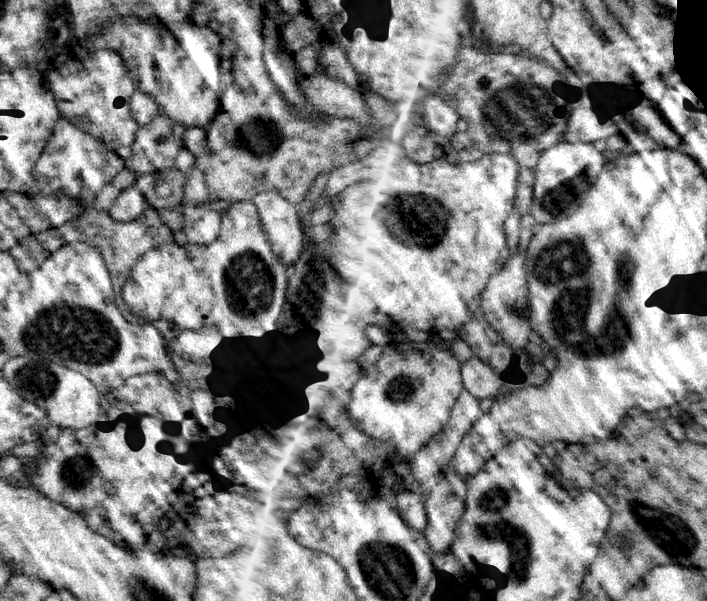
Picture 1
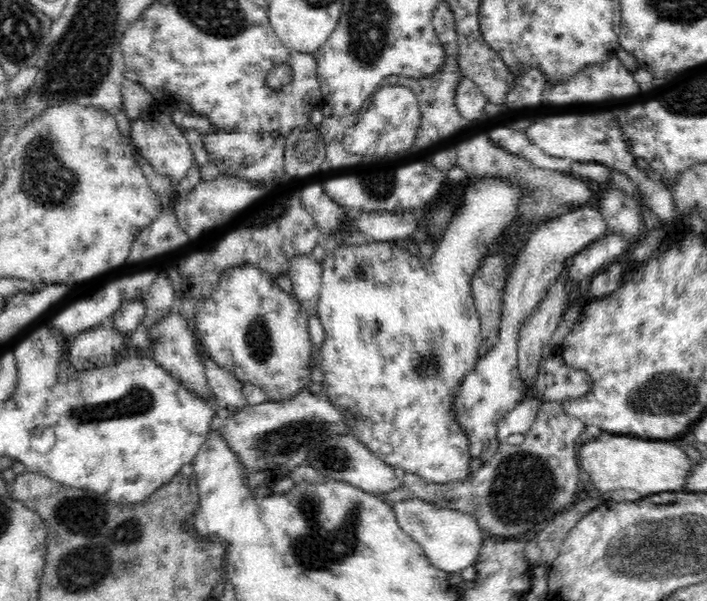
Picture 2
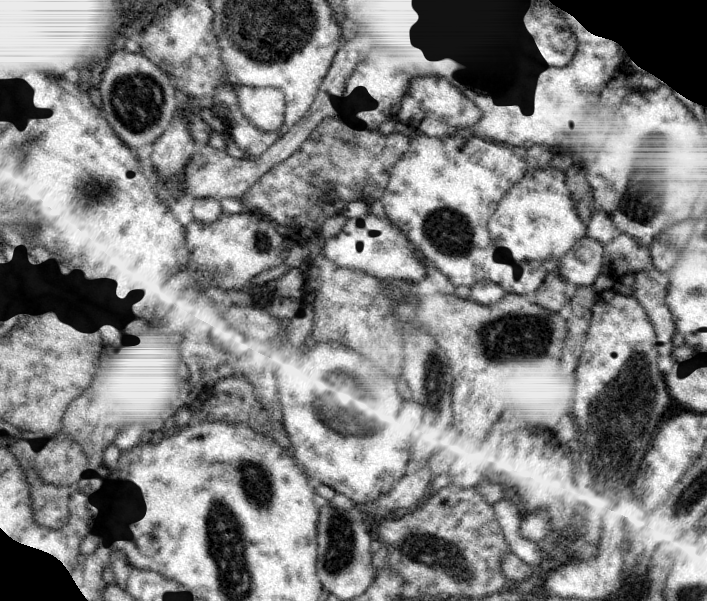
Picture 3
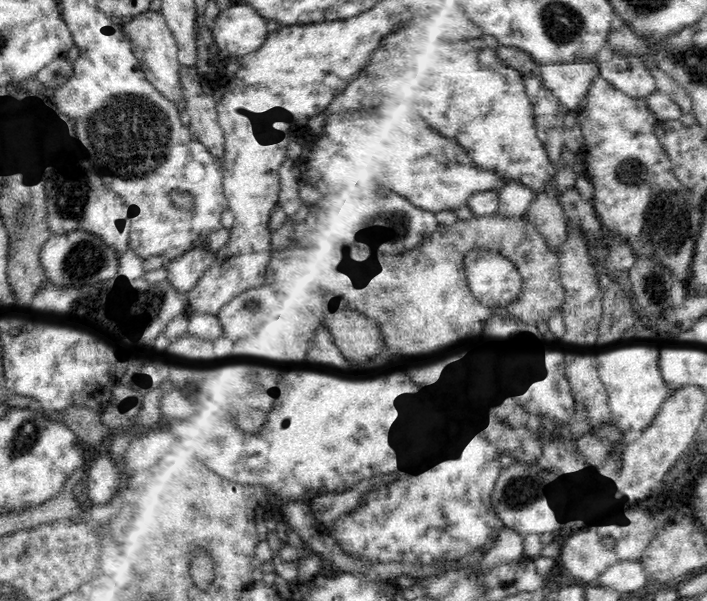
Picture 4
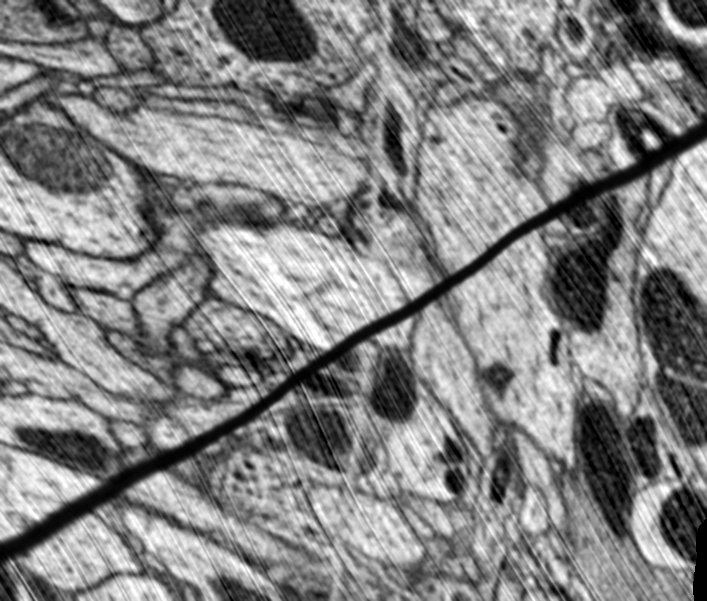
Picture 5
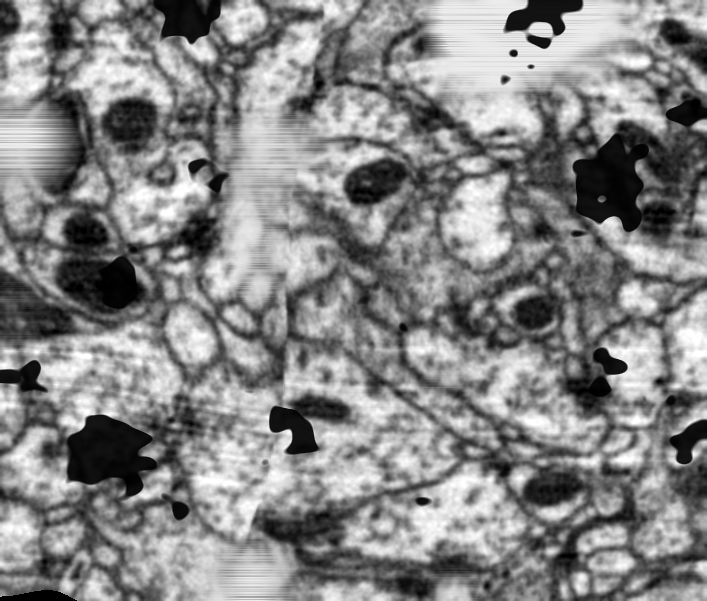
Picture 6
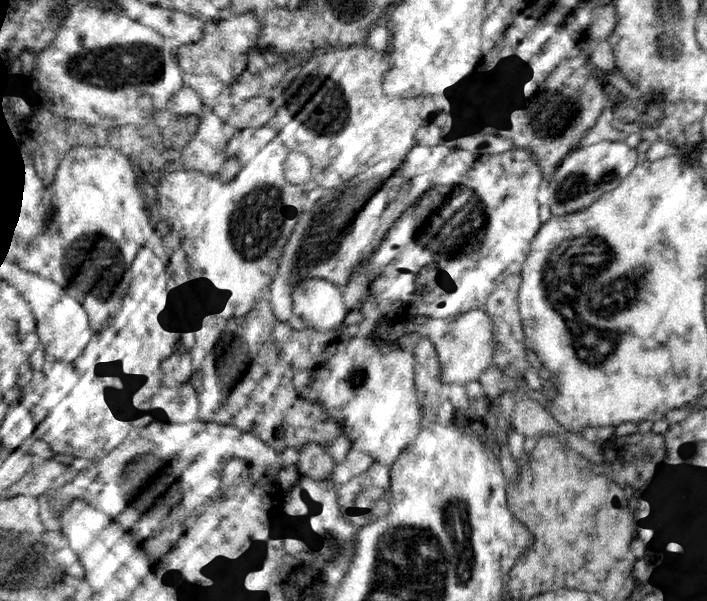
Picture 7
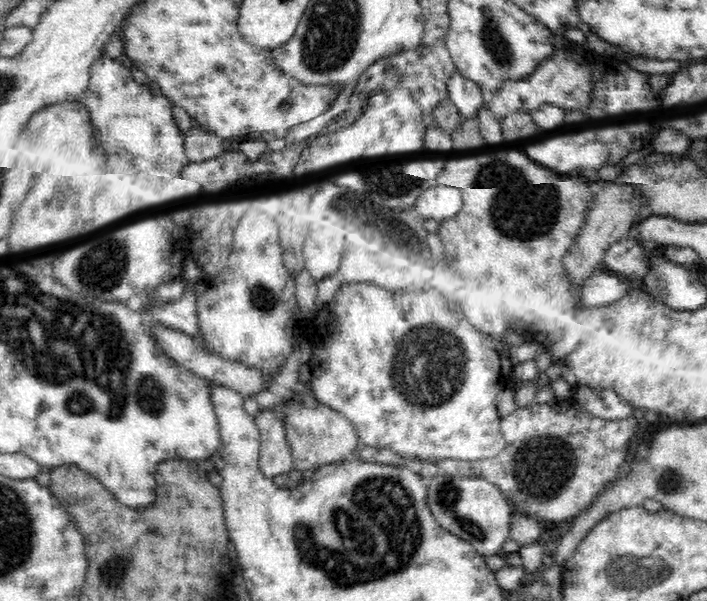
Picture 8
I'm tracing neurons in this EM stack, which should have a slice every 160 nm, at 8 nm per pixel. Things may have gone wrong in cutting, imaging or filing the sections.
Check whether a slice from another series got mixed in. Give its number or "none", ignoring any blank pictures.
5

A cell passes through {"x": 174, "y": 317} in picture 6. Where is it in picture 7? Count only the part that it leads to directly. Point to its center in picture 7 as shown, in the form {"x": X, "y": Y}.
{"x": 465, "y": 342}

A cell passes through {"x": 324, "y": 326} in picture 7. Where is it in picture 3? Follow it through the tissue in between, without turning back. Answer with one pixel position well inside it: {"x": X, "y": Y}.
{"x": 370, "y": 243}

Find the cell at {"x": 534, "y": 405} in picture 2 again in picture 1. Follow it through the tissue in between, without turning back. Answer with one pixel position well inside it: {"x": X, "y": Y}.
{"x": 442, "y": 119}

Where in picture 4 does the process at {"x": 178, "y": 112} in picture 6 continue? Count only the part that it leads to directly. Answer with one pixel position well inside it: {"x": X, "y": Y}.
{"x": 153, "y": 45}

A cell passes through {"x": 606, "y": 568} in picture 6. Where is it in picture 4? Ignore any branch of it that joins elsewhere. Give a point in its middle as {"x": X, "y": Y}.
{"x": 624, "y": 577}

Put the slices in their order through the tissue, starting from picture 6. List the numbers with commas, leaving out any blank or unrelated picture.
6, 4, 3, 7, 8, 1, 2

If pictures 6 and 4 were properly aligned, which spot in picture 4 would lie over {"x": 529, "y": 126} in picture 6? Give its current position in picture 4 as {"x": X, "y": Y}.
{"x": 541, "y": 153}

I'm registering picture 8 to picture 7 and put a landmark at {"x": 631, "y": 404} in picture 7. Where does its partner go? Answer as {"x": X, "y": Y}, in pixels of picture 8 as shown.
{"x": 276, "y": 588}

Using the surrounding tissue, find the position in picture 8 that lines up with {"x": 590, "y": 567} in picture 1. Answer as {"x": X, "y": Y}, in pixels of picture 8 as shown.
{"x": 80, "y": 485}

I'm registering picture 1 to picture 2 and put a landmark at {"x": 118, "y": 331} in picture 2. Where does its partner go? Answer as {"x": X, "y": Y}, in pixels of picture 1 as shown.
{"x": 440, "y": 536}

